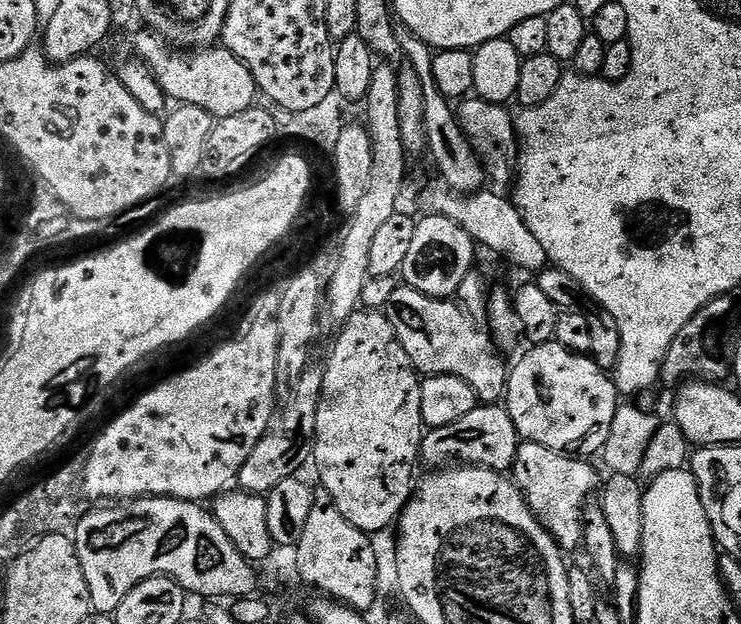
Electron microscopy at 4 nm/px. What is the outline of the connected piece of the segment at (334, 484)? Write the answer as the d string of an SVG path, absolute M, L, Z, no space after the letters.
M357 310L348 320L343 322L339 329L340 337L336 340L336 345L332 348L332 353L328 356L328 364L324 368L324 385L322 394L318 402L318 426L316 427L316 439L314 441L314 460L320 463L320 480L323 491L330 494L334 506L342 510L342 518L350 522L358 530L369 534L377 534L383 528L388 528L397 523L400 519L401 512L408 505L408 499L412 496L414 487L414 477L416 472L416 460L421 459L420 445L424 442L425 426L422 418L422 390L420 389L421 377L418 375L416 368L410 362L406 350L402 350L402 342L398 342L398 334L394 334L394 326L384 317L383 311L380 310Z

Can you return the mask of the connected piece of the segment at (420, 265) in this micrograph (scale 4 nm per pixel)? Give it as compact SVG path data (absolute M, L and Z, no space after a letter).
M428 214L425 220L421 219L417 223L414 230L414 242L410 242L410 250L406 254L406 262L402 262L399 275L404 276L403 283L409 288L418 290L427 296L433 296L436 300L452 298L457 295L462 280L466 278L468 272L473 271L476 260L476 251L478 245L475 240L470 238L470 234L466 234L466 230L462 230L462 226L458 226L458 222L454 222L445 216Z

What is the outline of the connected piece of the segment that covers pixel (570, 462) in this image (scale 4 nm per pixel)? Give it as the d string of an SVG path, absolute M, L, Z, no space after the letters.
M527 442L521 443L516 455L516 487L524 495L524 500L541 526L564 550L581 547L584 538L584 509L598 492L596 472L588 464L591 463L587 459L577 458L566 452L546 450L546 446Z

